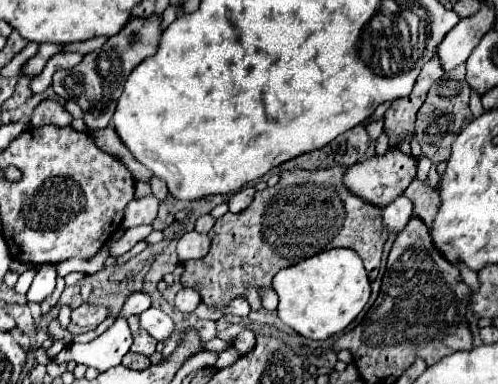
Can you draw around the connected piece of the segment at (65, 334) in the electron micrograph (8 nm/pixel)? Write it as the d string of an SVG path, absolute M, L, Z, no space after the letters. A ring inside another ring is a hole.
M51 321L49 323L49 335L51 335L51 339L63 339L65 343L71 343L73 341L73 335L69 333L69 331L65 331L61 325L59 325L59 321Z

